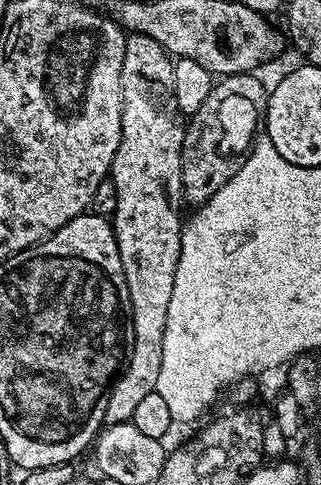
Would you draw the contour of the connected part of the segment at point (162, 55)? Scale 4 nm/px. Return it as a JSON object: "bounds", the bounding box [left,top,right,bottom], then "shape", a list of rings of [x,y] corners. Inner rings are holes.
{"bounds":[104,33,187,425],"shape":[[[143,33],[129,34],[124,43],[124,63],[120,67],[120,91],[122,92],[122,130],[120,131],[120,147],[116,147],[116,159],[112,159],[110,176],[108,180],[116,187],[116,211],[112,218],[114,234],[116,235],[116,247],[120,247],[120,263],[124,267],[124,283],[128,283],[128,299],[130,300],[130,314],[132,315],[132,351],[130,358],[126,360],[126,368],[122,374],[115,379],[110,392],[106,394],[108,407],[104,411],[104,422],[106,425],[121,425],[129,423],[132,414],[136,412],[136,406],[146,396],[156,393],[156,379],[160,379],[160,362],[164,356],[164,327],[168,323],[168,306],[172,299],[172,287],[176,284],[176,263],[180,259],[180,247],[182,246],[182,227],[184,217],[178,212],[184,206],[182,196],[182,148],[184,147],[184,135],[186,134],[187,122],[184,115],[178,109],[176,103],[176,87],[172,80],[175,58],[166,52],[156,39],[151,39]]]}

